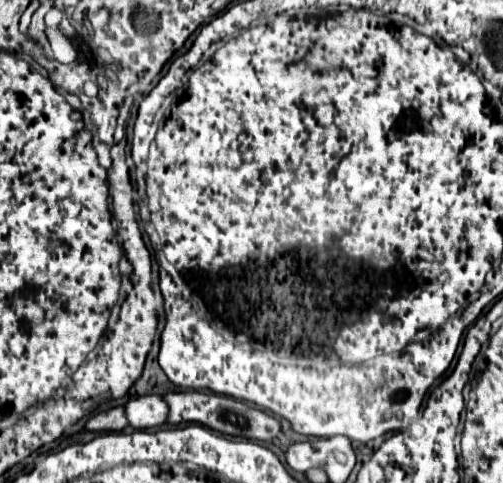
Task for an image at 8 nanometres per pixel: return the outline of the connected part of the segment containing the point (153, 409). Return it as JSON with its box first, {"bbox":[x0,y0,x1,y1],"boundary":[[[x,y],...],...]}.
{"bbox":[125,395,165,429],"boundary":[[[143,395],[125,403],[125,417],[133,429],[149,429],[165,423],[165,403],[159,395]]]}

